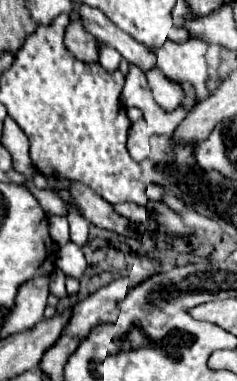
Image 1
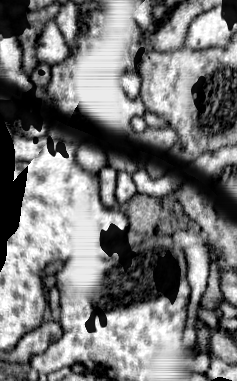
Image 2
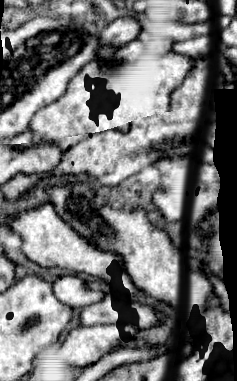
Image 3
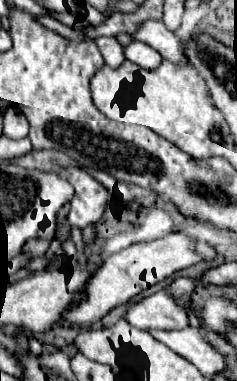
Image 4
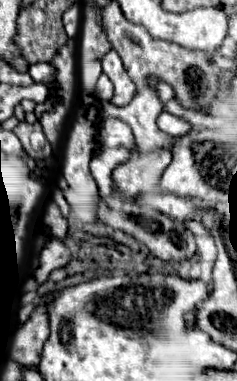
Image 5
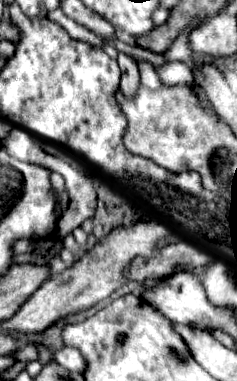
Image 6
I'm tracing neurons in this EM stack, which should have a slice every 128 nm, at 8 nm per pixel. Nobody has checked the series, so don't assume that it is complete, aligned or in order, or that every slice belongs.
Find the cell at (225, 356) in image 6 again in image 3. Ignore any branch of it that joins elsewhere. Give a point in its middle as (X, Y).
(82, 346)

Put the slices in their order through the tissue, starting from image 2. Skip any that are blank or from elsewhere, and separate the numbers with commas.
2, 5, 1, 6, 4, 3

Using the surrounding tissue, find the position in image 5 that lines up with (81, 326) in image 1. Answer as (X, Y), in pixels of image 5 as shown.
(62, 309)

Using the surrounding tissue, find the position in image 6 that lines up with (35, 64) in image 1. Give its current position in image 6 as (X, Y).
(34, 67)

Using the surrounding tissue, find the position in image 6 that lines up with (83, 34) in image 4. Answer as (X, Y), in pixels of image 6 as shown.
(94, 41)

